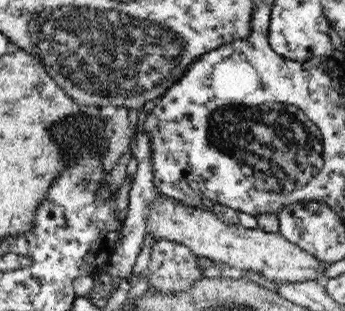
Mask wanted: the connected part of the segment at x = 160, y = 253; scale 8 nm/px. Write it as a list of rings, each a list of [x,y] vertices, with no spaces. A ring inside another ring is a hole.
[[[157,240],[150,252],[145,275],[153,290],[172,295],[176,291],[188,291],[202,279],[200,272],[194,252],[186,246],[170,240]]]

